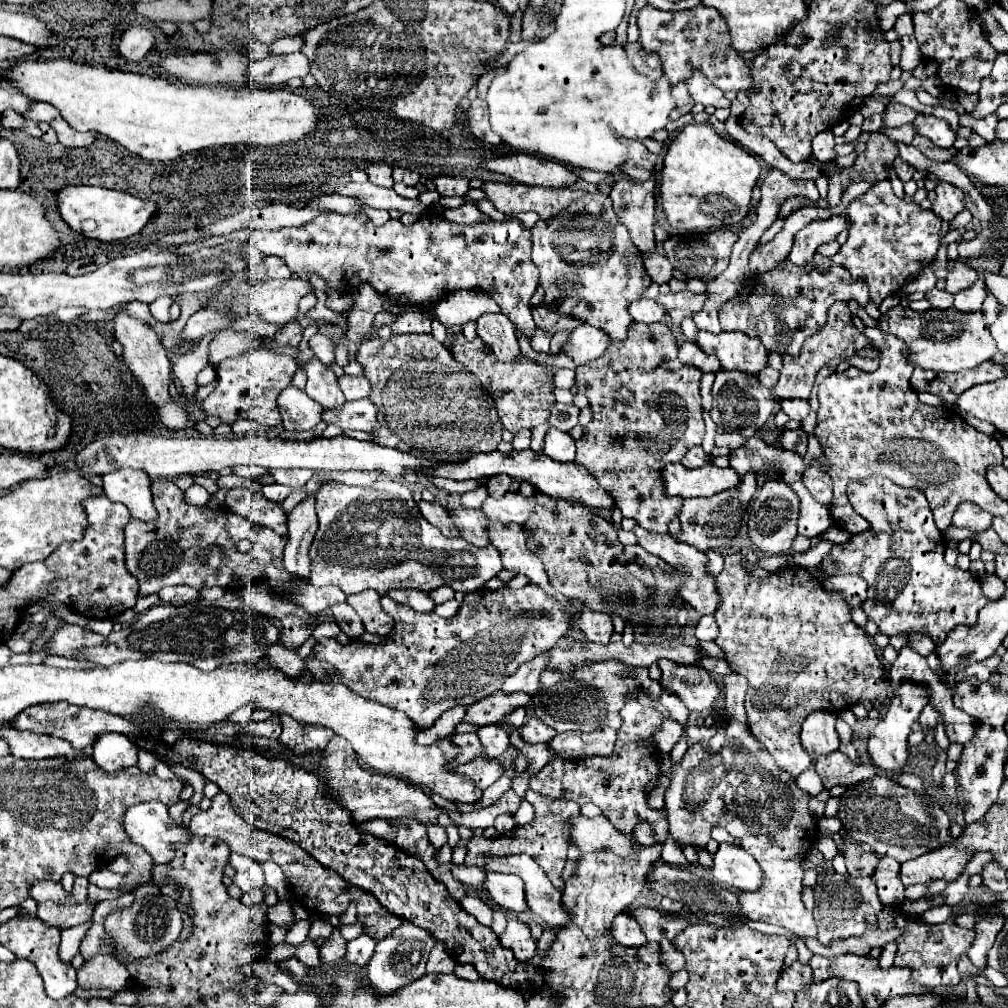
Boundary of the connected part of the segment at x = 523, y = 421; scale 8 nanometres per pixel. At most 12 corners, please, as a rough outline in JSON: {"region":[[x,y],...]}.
{"region":[[453,338],[451,354],[497,404],[509,432],[549,418],[555,384],[525,354],[501,362],[485,342]]}

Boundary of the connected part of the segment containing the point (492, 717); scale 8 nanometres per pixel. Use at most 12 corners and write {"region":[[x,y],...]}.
{"region":[[493,692],[469,706],[463,722],[477,728],[495,724],[513,708],[525,706],[525,692]]}

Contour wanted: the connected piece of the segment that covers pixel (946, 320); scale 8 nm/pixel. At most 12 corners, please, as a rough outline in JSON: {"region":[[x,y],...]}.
{"region":[[895,306],[879,328],[911,346],[911,364],[959,372],[995,344],[985,312]]}

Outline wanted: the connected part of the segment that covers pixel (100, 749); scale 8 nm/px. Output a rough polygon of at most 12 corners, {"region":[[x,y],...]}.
{"region":[[99,736],[93,760],[105,772],[137,764],[127,736]]}

